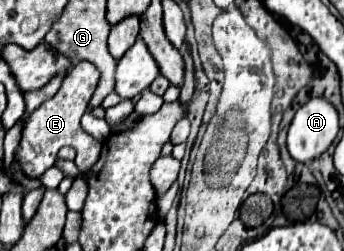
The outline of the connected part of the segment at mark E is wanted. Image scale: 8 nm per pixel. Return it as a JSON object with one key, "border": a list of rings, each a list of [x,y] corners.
{"border":[[[77,62],[73,64],[71,72],[65,76],[59,92],[44,102],[27,120],[23,131],[19,148],[17,148],[17,162],[21,164],[21,170],[31,176],[39,178],[47,168],[53,166],[57,152],[61,146],[73,146],[76,150],[75,164],[81,173],[86,173],[97,162],[101,154],[101,142],[89,136],[81,128],[81,116],[89,108],[91,94],[95,92],[99,80],[99,70],[91,62]]]}

